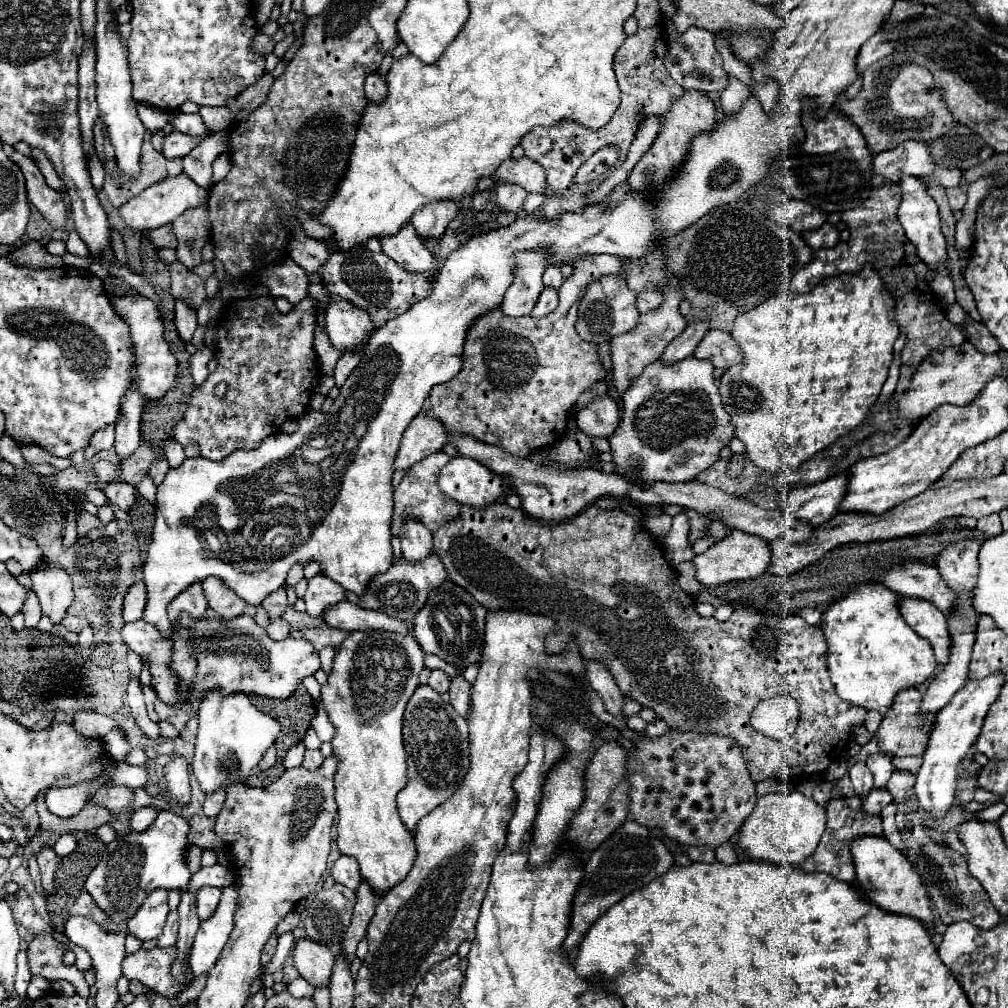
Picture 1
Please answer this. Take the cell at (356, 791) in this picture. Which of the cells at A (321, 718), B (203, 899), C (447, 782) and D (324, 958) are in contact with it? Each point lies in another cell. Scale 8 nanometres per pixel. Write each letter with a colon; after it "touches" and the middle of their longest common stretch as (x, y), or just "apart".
A: touches (329, 719)
B: apart
C: touches (399, 812)
D: apart

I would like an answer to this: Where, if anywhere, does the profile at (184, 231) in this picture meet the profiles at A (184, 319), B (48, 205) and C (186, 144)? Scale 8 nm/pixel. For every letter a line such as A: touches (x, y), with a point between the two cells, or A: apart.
A: apart
B: apart
C: apart

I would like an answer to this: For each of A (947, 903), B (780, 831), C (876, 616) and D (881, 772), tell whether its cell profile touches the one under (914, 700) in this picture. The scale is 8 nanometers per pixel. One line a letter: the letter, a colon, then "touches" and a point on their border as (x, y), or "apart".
A: apart
B: apart
C: touches (896, 697)
D: touches (886, 754)

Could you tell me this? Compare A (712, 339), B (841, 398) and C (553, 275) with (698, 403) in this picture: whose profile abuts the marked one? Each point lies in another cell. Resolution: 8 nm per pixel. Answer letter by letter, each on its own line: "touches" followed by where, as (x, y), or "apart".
A: touches (705, 359)
B: touches (724, 408)
C: apart

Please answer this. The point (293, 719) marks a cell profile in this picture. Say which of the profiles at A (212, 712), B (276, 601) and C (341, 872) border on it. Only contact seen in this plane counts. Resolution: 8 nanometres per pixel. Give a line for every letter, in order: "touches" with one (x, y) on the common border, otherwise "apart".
A: touches (269, 715)
B: apart
C: apart

